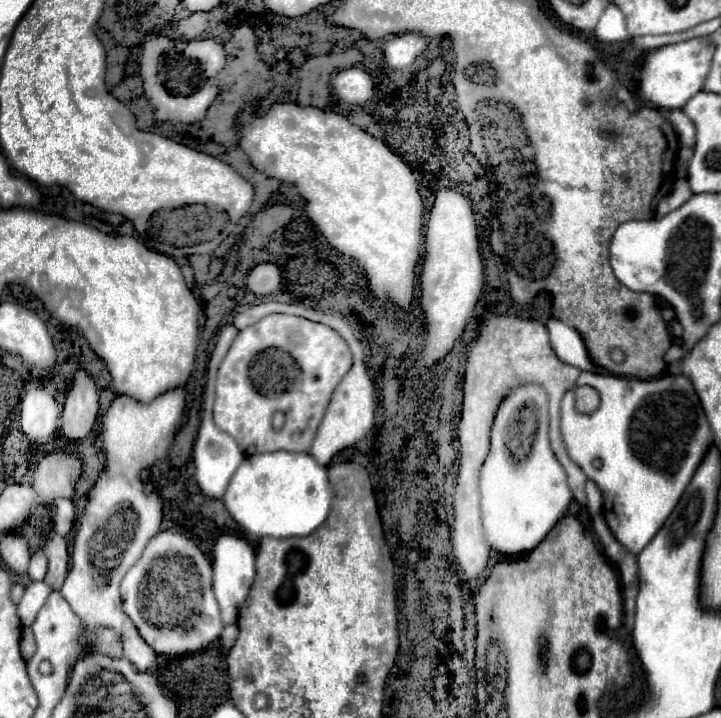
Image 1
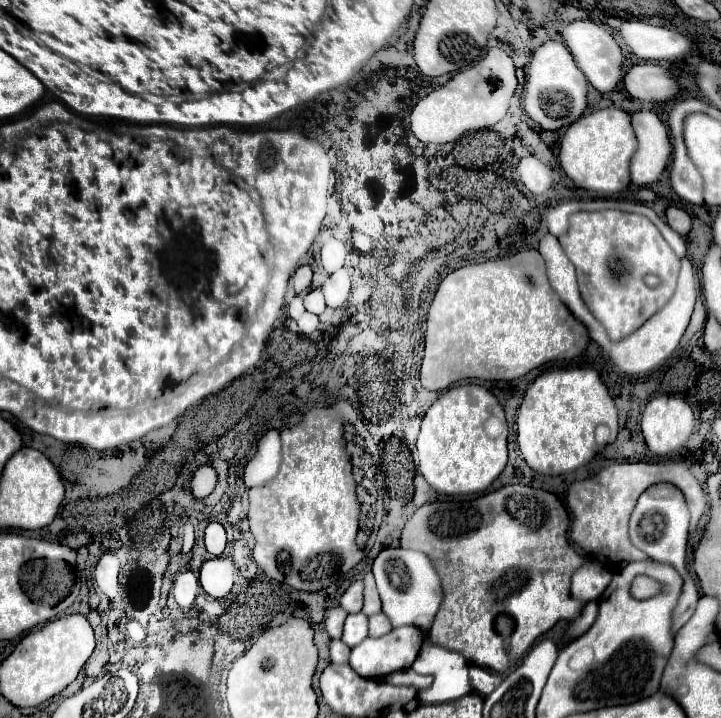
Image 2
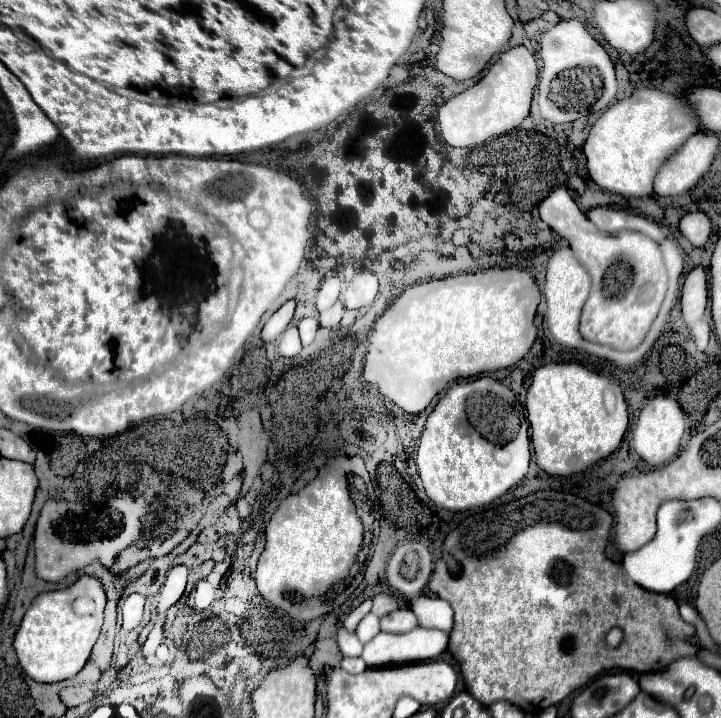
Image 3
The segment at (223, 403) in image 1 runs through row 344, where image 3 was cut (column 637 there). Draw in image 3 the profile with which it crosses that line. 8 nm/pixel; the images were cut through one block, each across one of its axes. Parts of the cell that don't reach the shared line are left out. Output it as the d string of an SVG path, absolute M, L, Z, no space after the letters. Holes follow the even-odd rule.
M560 188L554 190L552 194L548 194L548 198L544 198L538 206L542 220L556 230L562 238L568 240L572 252L576 258L580 260L588 260L592 258L592 270L588 270L590 278L592 278L592 290L590 296L582 308L582 316L580 316L580 334L584 340L588 342L596 342L596 344L604 344L610 346L614 350L634 350L642 344L642 340L646 338L652 322L656 320L660 306L664 302L666 290L668 290L668 272L662 260L662 252L660 252L660 244L654 242L652 238L636 232L632 234L630 230L620 230L620 232L602 232L598 230L576 206L576 202L570 198L570 194Z

